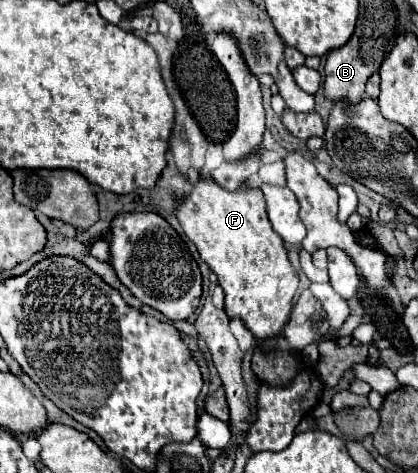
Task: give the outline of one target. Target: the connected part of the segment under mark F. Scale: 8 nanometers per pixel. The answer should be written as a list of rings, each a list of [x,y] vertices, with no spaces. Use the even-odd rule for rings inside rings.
[[[199,175],[197,181],[189,181],[191,193],[175,199],[175,215],[185,231],[185,235],[197,245],[201,259],[217,273],[219,285],[225,291],[225,311],[229,317],[241,317],[245,327],[263,343],[263,349],[269,351],[275,345],[275,339],[283,333],[285,323],[289,321],[289,313],[293,307],[293,297],[299,285],[299,277],[293,271],[287,249],[283,241],[273,233],[267,211],[265,211],[265,197],[263,191],[257,187],[239,187],[235,191],[223,189],[219,183],[213,181],[211,175]]]

